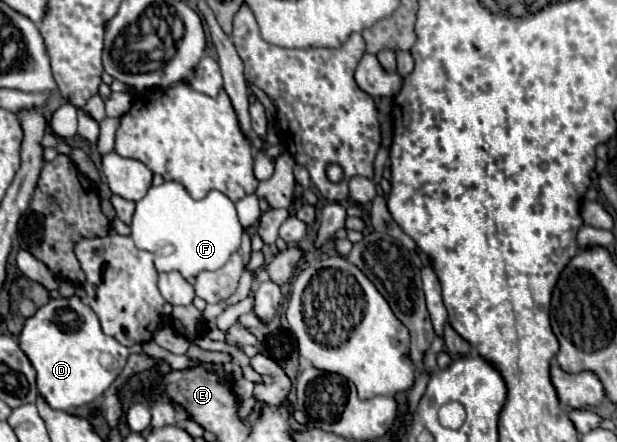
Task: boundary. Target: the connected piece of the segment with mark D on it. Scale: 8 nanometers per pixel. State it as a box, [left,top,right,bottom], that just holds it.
[19,295,129,411]

